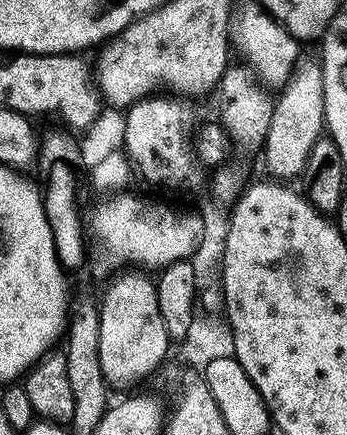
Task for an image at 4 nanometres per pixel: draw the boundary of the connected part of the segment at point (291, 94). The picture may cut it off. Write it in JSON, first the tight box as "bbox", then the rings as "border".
{"bbox":[261,61,325,180],"border":[[[318,61],[307,62],[296,69],[286,86],[275,98],[275,111],[273,120],[269,124],[267,139],[263,141],[261,157],[267,165],[272,179],[293,180],[298,179],[306,168],[306,161],[313,151],[313,144],[325,132],[325,100],[323,99],[323,68]]]}

